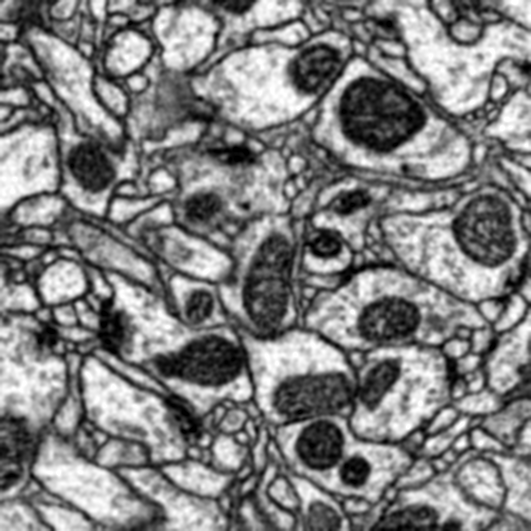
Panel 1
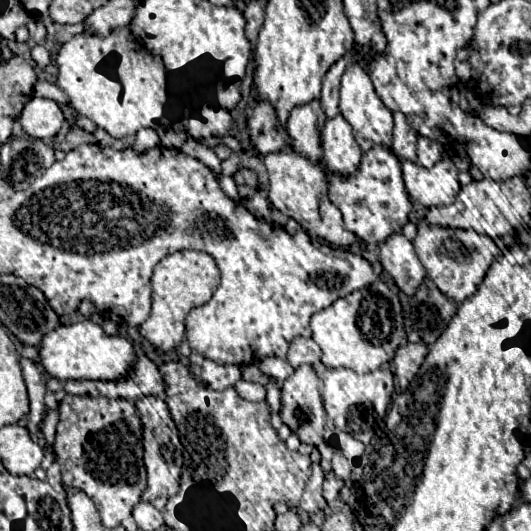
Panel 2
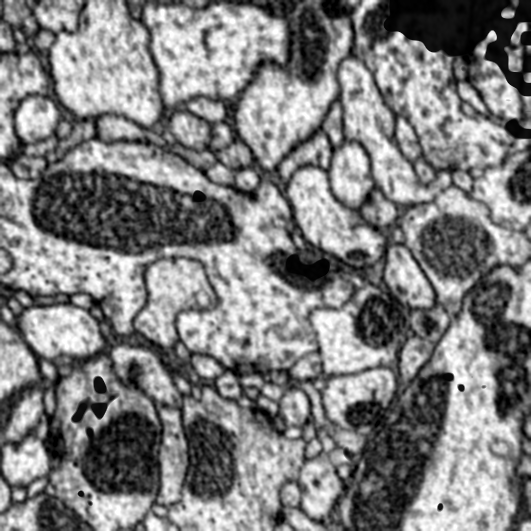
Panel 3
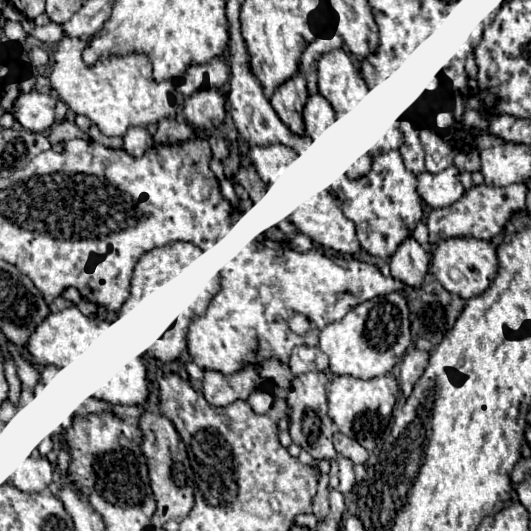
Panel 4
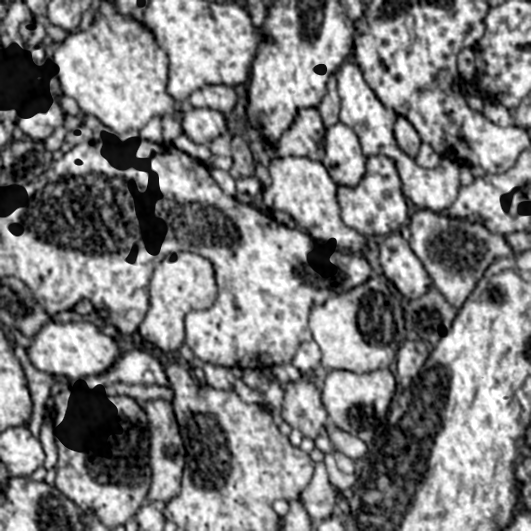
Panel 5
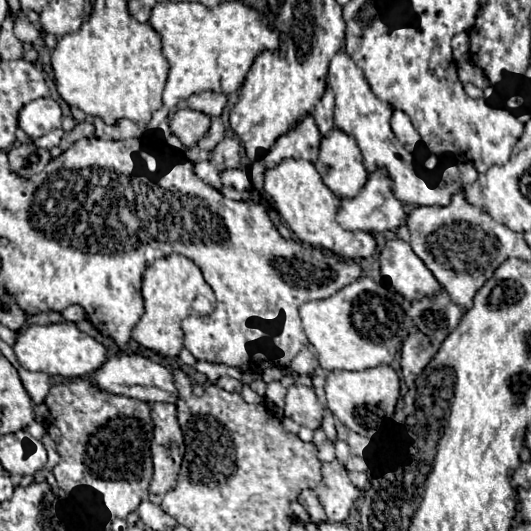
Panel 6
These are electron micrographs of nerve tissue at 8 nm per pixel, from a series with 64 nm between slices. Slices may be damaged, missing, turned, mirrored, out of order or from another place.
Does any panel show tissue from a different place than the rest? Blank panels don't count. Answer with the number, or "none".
1

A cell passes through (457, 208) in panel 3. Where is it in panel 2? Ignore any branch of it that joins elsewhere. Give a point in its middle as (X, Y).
(456, 259)

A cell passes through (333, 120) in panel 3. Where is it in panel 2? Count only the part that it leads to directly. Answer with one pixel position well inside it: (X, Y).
(330, 87)

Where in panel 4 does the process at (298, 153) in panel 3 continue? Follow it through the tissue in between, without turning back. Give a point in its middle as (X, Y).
(290, 100)

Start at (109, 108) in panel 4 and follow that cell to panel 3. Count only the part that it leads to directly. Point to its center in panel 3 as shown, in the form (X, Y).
(110, 66)

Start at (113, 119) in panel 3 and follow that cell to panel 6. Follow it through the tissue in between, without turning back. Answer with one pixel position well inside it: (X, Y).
(125, 130)

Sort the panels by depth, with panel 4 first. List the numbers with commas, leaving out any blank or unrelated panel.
4, 2, 5, 6, 3

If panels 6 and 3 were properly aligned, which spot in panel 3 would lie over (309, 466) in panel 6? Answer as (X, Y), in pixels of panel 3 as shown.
(291, 466)

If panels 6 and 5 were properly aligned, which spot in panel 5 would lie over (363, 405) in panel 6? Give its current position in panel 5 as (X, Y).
(359, 406)

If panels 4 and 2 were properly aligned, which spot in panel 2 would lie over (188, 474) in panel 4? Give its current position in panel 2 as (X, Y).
(175, 450)

